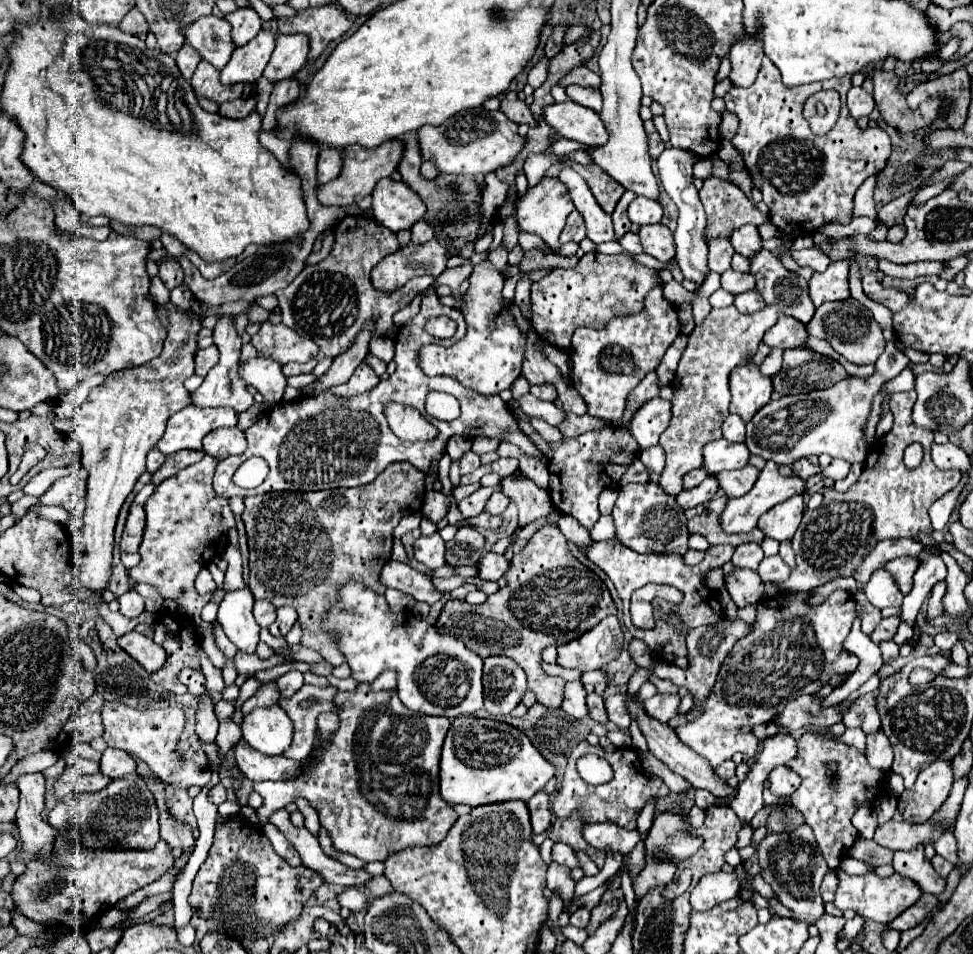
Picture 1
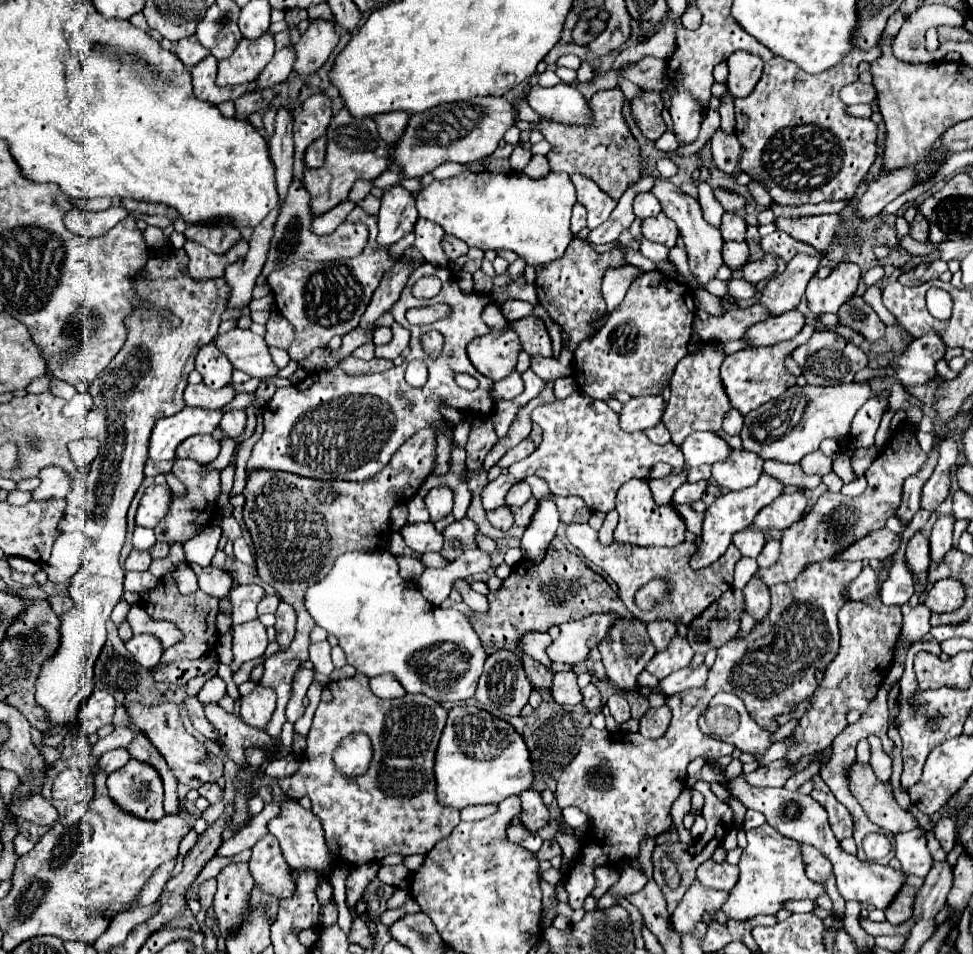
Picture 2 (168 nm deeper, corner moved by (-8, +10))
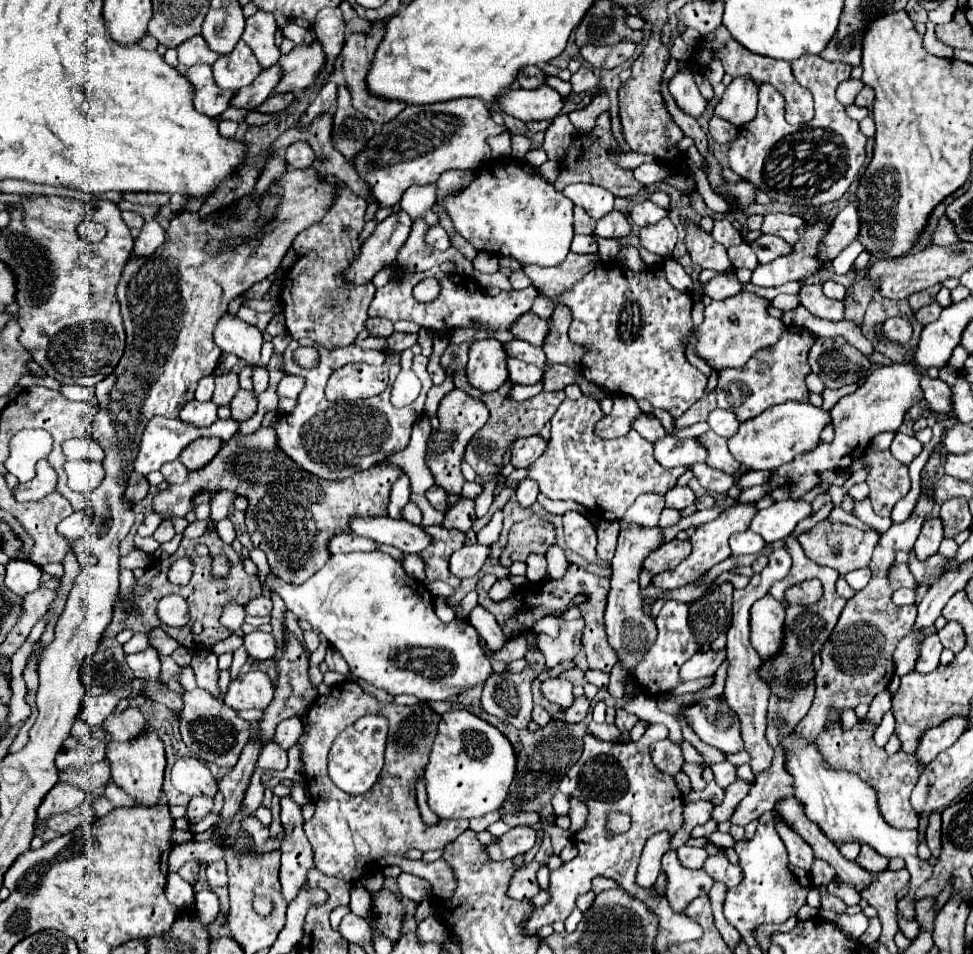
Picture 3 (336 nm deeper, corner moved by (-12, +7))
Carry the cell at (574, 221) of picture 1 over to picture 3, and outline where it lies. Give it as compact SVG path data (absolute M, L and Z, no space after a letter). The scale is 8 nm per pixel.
M574 207L574 233L594 233L596 221L590 219L590 215L586 215L586 211L582 211L582 207Z

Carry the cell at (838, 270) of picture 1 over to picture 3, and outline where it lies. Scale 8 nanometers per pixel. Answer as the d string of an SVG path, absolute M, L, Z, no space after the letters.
M820 283L804 285L800 289L800 303L816 317L828 321L842 321L844 319L844 301L836 301L824 295Z

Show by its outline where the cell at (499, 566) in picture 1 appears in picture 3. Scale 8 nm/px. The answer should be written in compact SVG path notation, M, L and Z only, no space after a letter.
M466 545L458 551L454 551L454 555L450 557L450 573L458 579L466 579L466 577L474 577L478 573L478 569L484 565L488 557L488 547L484 545Z

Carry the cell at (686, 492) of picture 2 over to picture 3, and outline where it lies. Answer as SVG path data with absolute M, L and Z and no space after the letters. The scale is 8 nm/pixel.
M672 487L666 493L666 507L674 507L674 509L684 509L688 505L696 503L696 495L690 487Z

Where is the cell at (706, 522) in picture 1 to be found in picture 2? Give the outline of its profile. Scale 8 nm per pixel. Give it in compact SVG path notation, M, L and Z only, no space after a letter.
M674 504L674 510L682 516L682 520L684 520L684 524L686 524L686 530L690 530L692 534L696 534L698 536L698 532L702 532L702 516L704 514L698 514L698 512L694 512L690 506L686 506L686 504Z

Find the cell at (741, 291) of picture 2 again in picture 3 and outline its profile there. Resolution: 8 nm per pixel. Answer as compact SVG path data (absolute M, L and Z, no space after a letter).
M718 275L706 283L704 291L712 299L728 299L728 297L734 297L742 291L742 283L738 281L736 275Z

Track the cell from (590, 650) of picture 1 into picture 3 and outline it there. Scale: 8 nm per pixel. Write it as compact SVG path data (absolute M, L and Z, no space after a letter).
M576 619L576 621L566 621L556 639L544 633L538 637L538 647L546 659L548 669L560 665L562 661L572 661L578 655L578 651L582 649L582 629L584 629L584 619Z

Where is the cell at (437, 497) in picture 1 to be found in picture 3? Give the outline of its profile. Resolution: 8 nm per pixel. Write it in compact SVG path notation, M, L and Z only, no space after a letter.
M540 435L516 439L514 449L512 449L512 465L514 465L514 469L532 465L544 453L544 449L546 449L546 441Z

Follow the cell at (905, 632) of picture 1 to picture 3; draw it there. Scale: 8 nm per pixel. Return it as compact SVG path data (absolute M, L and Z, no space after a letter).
M928 519L922 525L922 531L914 543L914 553L920 561L926 561L928 557L932 557L934 553L938 553L940 541L944 539L942 535L942 521L940 519Z

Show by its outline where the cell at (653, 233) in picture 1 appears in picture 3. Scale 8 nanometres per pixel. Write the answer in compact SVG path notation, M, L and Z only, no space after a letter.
M668 217L658 221L656 225L640 229L640 241L642 241L642 245L648 251L658 253L662 257L670 257L672 255L676 239L678 239L676 227L674 227L674 223Z

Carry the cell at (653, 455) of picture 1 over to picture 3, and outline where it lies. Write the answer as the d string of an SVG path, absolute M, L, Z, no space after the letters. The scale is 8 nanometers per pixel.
M646 413L640 415L640 417L634 421L632 429L638 431L638 433L640 433L646 441L650 441L650 443L656 443L662 435L668 433L654 415L646 415Z

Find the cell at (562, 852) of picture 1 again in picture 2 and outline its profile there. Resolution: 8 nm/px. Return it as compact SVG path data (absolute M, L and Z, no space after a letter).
M554 840L544 842L542 848L534 854L534 858L538 858L538 860L550 860L550 858L554 858L554 856L560 856L560 846L558 846Z

